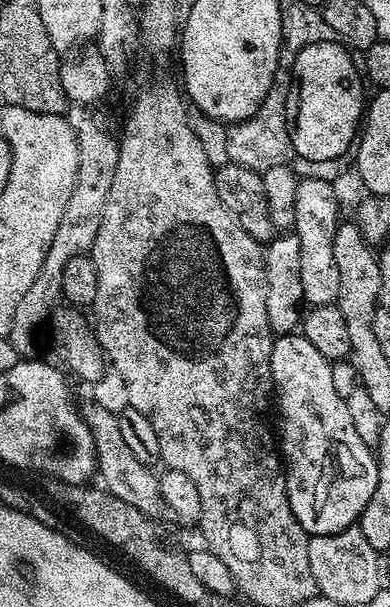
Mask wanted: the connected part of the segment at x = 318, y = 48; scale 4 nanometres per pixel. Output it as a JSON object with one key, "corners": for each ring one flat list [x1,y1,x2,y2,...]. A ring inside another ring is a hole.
{"corners":[[333,39,310,43,296,56,286,111,288,128,292,130,292,152,297,158,301,157,304,161,332,161,342,156,348,148,348,152,353,148,366,113,366,97,364,101,365,82,361,70,356,70,351,55,339,40]]}

